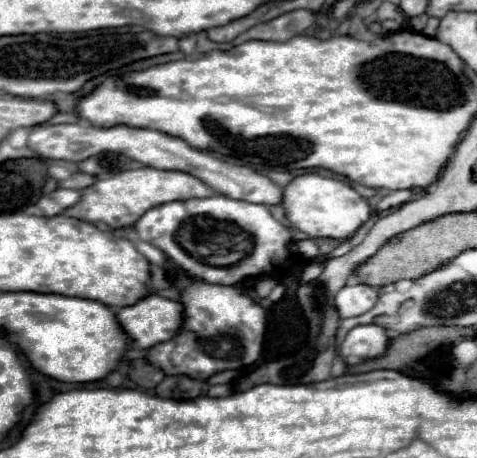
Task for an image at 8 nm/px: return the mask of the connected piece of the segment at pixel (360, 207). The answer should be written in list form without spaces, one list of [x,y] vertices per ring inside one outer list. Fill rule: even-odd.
[[[305,173],[293,177],[283,187],[283,201],[281,201],[287,219],[293,227],[307,233],[309,237],[333,237],[333,239],[347,239],[351,237],[365,221],[371,217],[371,209],[367,201],[347,183],[323,177],[319,173]]]

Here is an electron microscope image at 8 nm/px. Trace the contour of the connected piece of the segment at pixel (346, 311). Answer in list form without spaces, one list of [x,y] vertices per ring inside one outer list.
[[[357,283],[357,285],[347,285],[337,293],[335,307],[339,311],[339,317],[347,319],[347,317],[357,317],[369,311],[377,303],[377,299],[379,299],[377,289]]]

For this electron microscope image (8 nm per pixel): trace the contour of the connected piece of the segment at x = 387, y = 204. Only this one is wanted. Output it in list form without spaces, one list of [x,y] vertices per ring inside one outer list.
[[[401,189],[401,191],[389,191],[381,201],[379,201],[379,205],[377,205],[377,209],[379,211],[383,211],[383,209],[391,209],[391,207],[399,207],[399,205],[403,205],[403,203],[407,203],[409,199],[411,199],[411,189]]]

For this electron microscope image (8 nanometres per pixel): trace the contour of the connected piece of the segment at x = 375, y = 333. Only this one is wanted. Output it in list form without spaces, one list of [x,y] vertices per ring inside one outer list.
[[[357,325],[353,327],[343,343],[341,343],[341,357],[345,363],[355,365],[371,357],[379,357],[385,353],[389,337],[383,327],[379,325]]]

